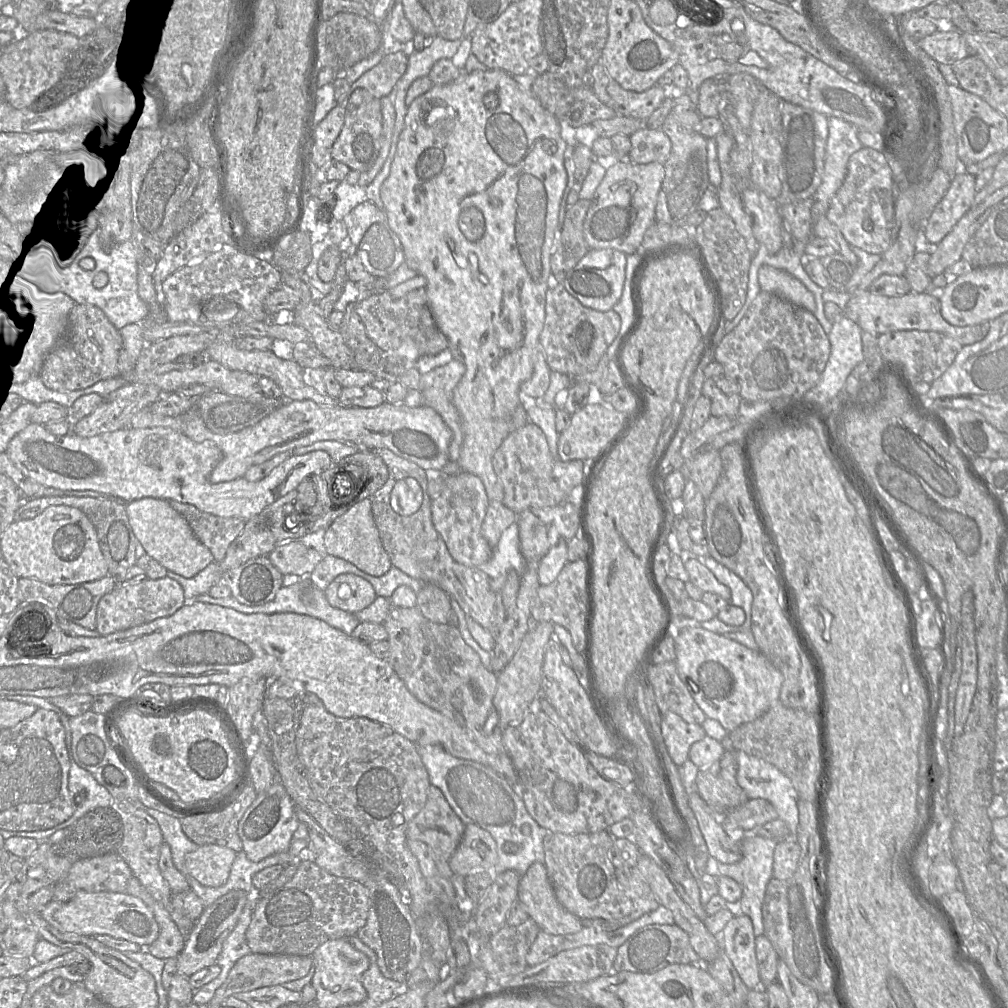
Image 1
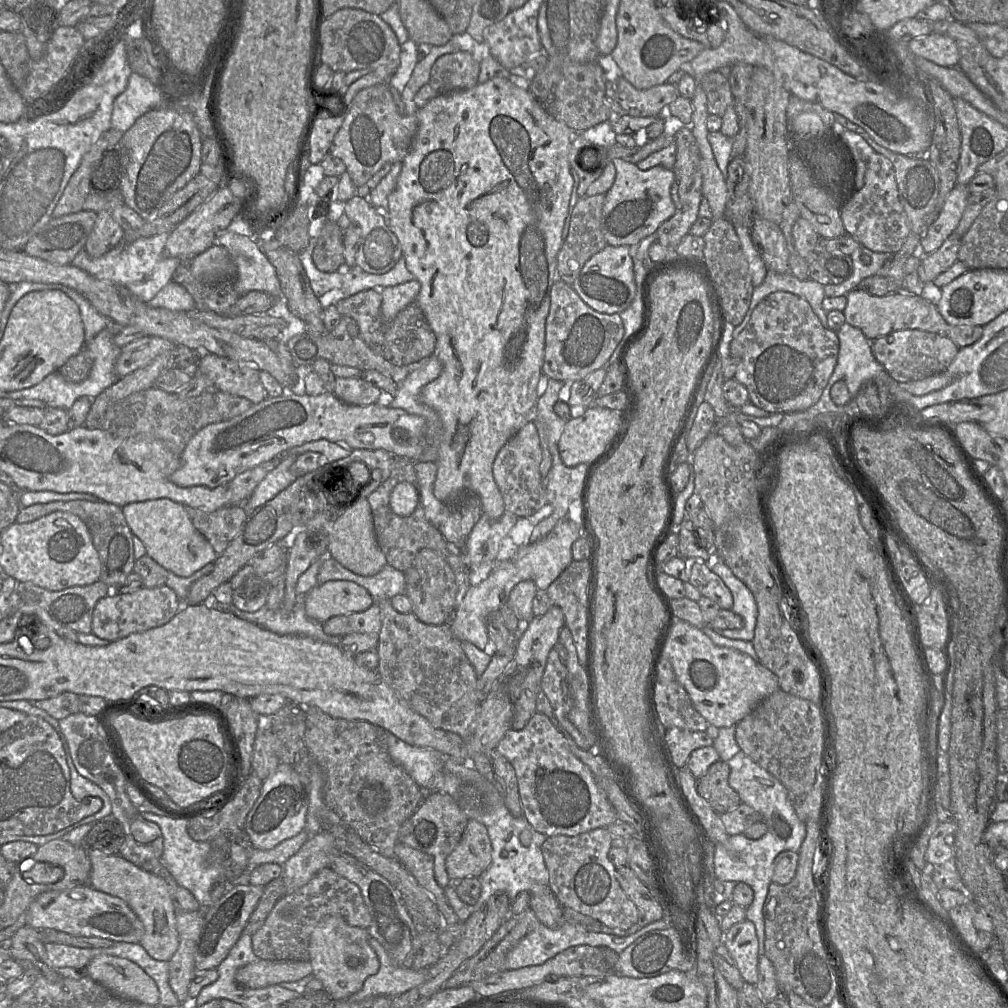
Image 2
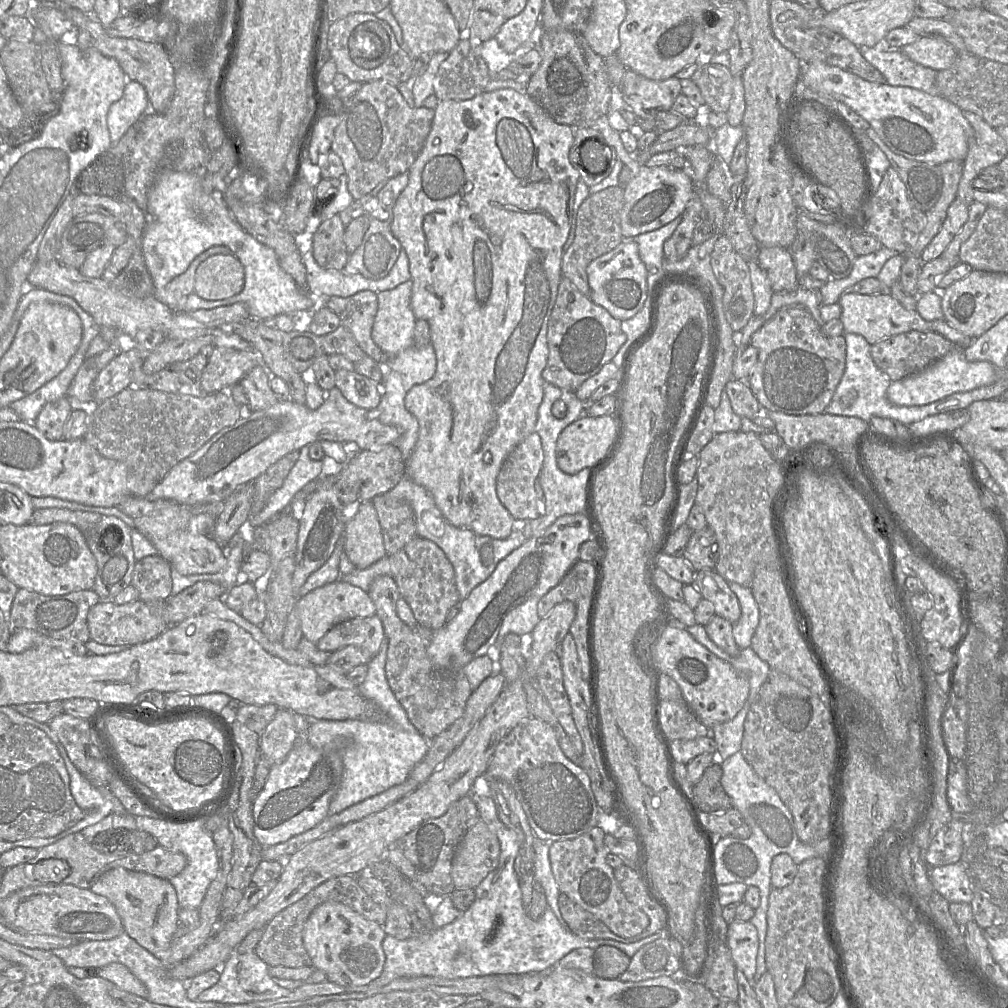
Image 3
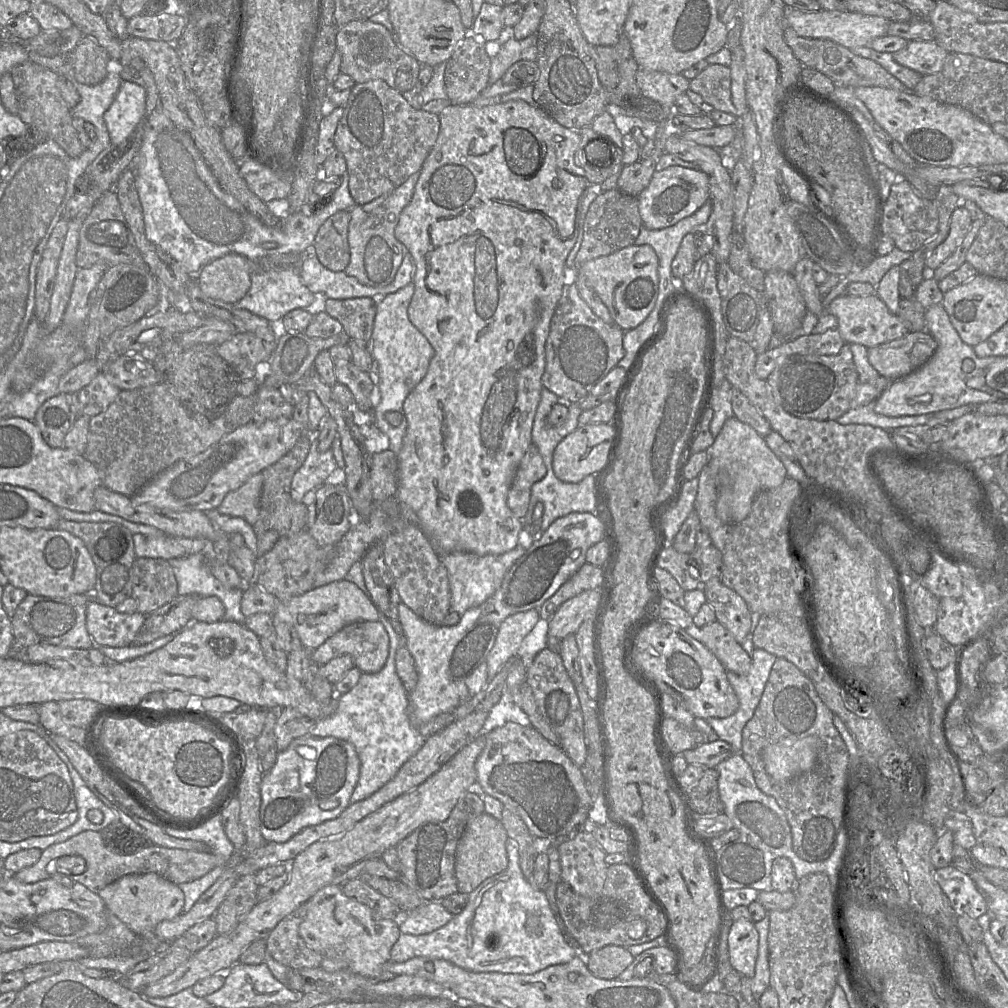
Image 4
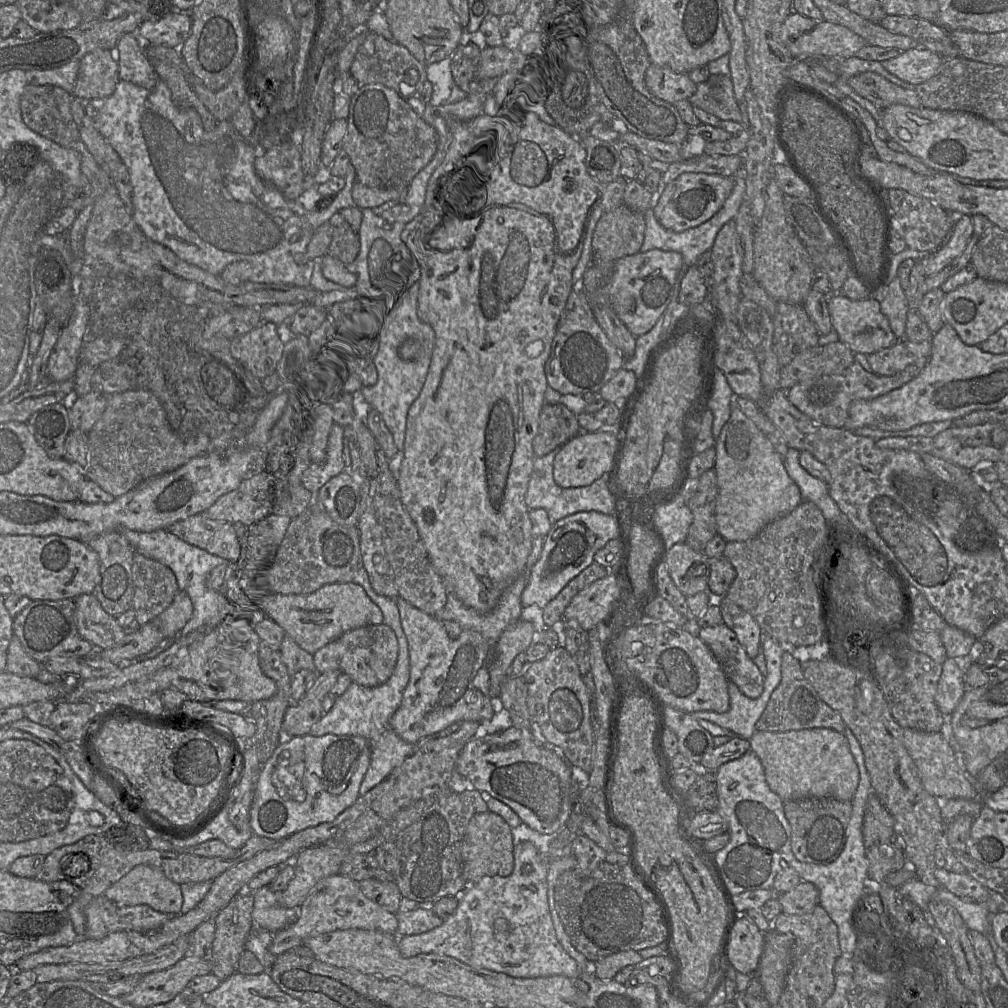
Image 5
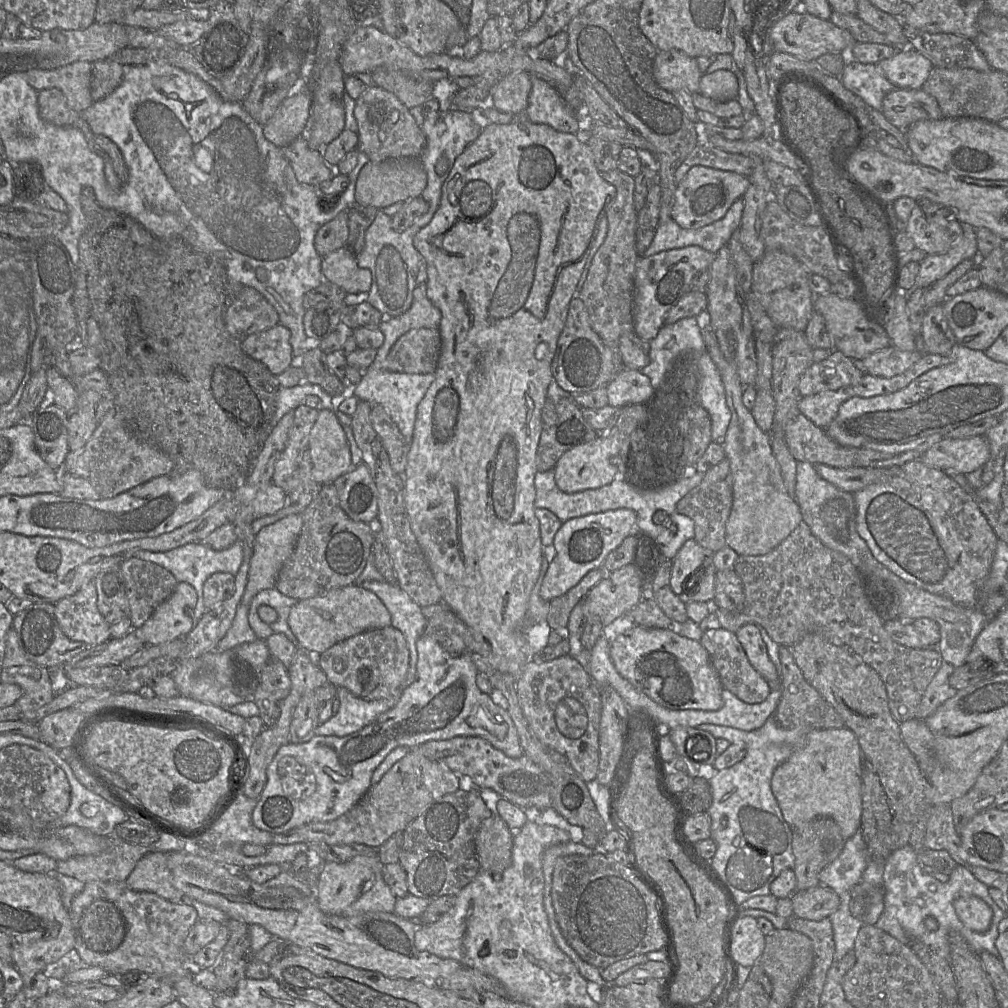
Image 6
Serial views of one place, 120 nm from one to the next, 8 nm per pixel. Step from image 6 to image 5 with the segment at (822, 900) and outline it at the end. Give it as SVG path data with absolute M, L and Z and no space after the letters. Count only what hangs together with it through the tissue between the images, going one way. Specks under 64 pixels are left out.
M801 881L790 891L777 893L776 898L781 904L782 913L803 915L812 912L819 904L819 891L814 884Z

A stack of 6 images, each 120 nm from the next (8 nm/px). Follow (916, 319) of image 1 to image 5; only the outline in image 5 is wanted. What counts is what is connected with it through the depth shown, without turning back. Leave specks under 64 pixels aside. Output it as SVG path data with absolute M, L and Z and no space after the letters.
M835 293L827 299L827 307L832 328L837 332L839 340L848 345L853 353L869 355L898 341L887 317L881 312L879 299L868 297L864 300L851 300Z

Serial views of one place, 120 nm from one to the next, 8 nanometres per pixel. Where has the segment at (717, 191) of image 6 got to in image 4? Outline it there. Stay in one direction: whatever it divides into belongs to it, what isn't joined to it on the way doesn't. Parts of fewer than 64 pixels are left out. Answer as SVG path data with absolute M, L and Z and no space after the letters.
M670 166L653 173L648 186L637 196L637 201L643 226L653 230L664 229L692 215L710 201L709 180L700 170Z

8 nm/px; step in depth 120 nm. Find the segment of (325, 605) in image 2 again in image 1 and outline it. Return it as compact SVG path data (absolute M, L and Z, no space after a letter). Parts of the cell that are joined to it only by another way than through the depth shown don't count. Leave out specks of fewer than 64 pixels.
M349 573L337 576L324 594L332 607L353 614L367 608L377 597L370 583Z

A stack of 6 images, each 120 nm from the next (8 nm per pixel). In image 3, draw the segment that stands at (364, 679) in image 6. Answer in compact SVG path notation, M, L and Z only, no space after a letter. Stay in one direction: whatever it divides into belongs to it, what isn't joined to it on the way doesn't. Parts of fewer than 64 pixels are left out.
M375 614L353 618L332 627L317 643L319 650L333 653L345 646L356 646L374 657L385 639L383 624Z

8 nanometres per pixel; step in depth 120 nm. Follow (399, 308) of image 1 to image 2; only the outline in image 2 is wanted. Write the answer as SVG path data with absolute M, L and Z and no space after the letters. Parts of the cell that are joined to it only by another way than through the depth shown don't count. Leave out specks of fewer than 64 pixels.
M369 289L341 299L335 305L341 316L354 319L361 339L376 354L395 366L407 366L434 354L436 336L428 325L419 306L413 302L401 310L392 320L384 320L381 314L381 293Z

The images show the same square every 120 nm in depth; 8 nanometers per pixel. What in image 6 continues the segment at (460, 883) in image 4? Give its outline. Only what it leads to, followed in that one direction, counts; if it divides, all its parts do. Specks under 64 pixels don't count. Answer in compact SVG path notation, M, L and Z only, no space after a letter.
M500 816L484 820L475 834L480 870L501 873L512 862L514 834Z

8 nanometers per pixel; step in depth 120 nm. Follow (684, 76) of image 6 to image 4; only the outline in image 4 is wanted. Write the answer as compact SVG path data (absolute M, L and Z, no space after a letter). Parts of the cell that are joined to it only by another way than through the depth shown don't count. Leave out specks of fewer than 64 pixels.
M639 68L636 84L641 93L662 106L673 107L677 97L689 89L690 80L682 74L667 74Z

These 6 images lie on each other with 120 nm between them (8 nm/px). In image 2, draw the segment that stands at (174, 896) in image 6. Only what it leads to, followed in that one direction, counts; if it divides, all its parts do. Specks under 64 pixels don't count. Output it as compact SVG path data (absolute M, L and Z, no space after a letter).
M98 851L86 853L91 862L89 885L126 902L144 926L140 945L153 959L170 961L179 947L179 937L175 907L166 881L160 875L145 871L120 855L106 855Z

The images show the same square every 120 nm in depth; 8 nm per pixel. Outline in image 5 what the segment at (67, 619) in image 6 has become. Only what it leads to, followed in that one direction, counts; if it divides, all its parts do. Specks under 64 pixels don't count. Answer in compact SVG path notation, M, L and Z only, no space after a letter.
M92 593L82 594L74 599L74 618L80 636L90 642L95 649L106 649L119 643L127 632L127 629L118 625L115 617L102 609Z

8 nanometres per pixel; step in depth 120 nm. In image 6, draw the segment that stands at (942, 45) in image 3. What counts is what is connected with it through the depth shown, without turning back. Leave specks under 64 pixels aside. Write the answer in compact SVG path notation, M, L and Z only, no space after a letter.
M911 47L897 49L877 66L898 89L921 89L934 68L926 56Z

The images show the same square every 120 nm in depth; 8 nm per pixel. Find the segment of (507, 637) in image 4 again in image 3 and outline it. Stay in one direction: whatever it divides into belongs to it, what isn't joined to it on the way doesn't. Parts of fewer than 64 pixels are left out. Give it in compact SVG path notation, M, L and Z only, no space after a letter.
M531 597L511 610L504 617L497 639L494 643L494 646L500 649L500 655L503 641L509 633L521 636L532 632L535 628L540 620L537 613L538 601L538 597Z

